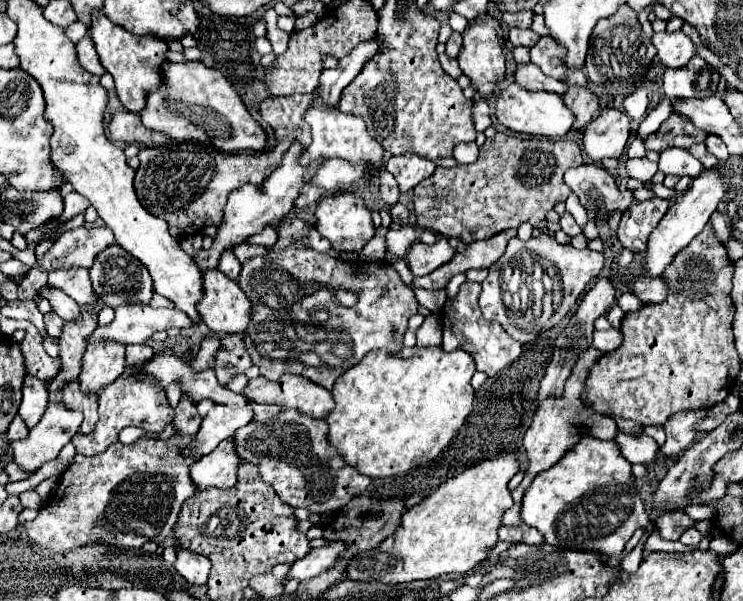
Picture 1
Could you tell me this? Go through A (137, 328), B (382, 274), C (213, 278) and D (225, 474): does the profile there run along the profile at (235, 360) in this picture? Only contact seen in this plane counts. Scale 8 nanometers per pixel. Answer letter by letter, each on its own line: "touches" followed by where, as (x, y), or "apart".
A: apart
B: touches (246, 349)
C: touches (231, 334)
D: apart

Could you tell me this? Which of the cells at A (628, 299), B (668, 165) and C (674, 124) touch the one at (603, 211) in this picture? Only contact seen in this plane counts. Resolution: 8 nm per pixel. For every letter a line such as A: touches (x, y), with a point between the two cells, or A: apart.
A: apart
B: apart
C: apart

